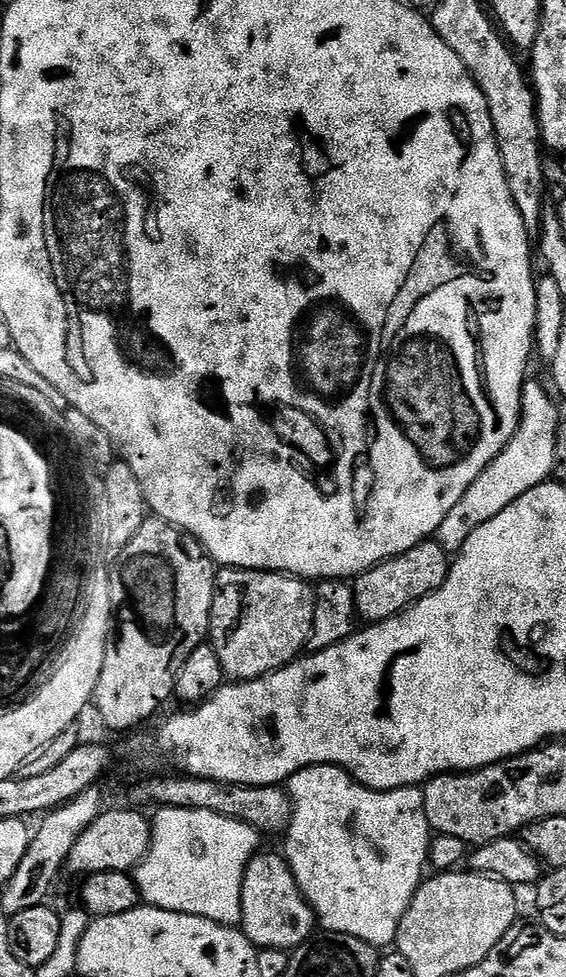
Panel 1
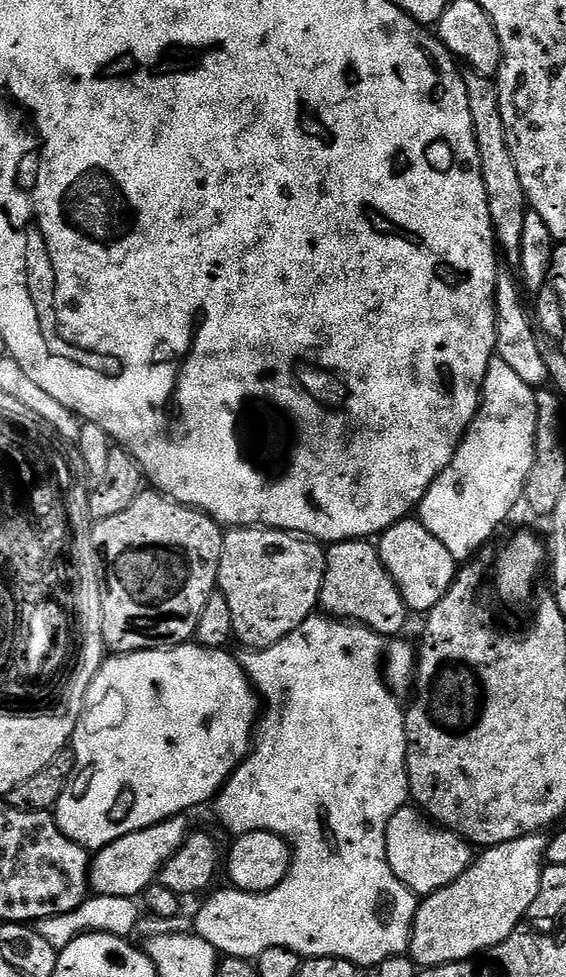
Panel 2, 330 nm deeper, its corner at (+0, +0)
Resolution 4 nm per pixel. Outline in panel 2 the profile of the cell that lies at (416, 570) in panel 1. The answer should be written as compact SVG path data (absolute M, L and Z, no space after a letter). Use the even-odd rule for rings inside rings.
M419 519L400 520L379 537L378 547L390 578L394 578L406 606L413 613L430 613L446 598L456 580L458 562L450 550L446 550L446 546L442 546L442 542L438 542L438 538L424 528Z

